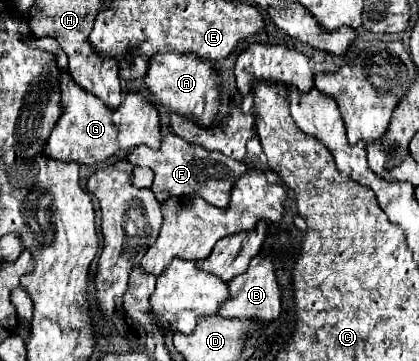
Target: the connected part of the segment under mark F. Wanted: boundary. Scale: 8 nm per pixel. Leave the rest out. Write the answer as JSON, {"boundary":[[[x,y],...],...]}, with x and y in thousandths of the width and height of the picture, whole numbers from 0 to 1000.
{"boundary":[[[401,371],[382,410],[353,410],[353,404],[329,404],[301,432],[305,454],[315,460],[353,460],[368,476],[368,510],[363,532],[377,548],[377,560],[396,560],[406,543],[434,548],[434,543],[477,543],[492,560],[539,576],[549,560],[549,526],[558,504],[587,476],[587,454],[568,449],[558,438],[544,438],[525,421],[501,421],[482,404],[449,399],[430,388],[420,371]]]}

